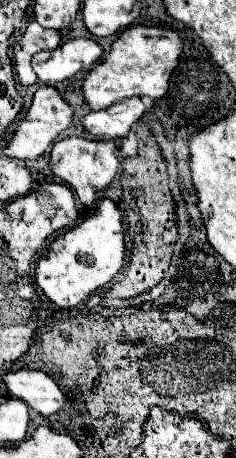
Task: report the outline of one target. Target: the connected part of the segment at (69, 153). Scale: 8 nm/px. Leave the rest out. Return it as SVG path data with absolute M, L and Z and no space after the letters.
M69 136L59 140L51 150L51 170L55 176L65 180L79 196L79 202L91 210L97 202L97 192L105 190L115 174L121 168L121 160L117 156L117 146L111 140L87 140L79 136Z

